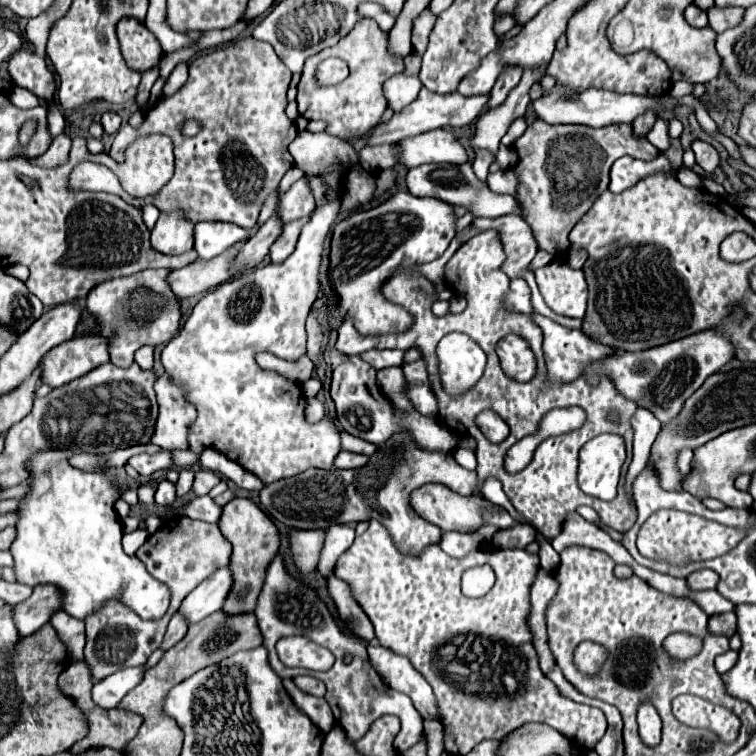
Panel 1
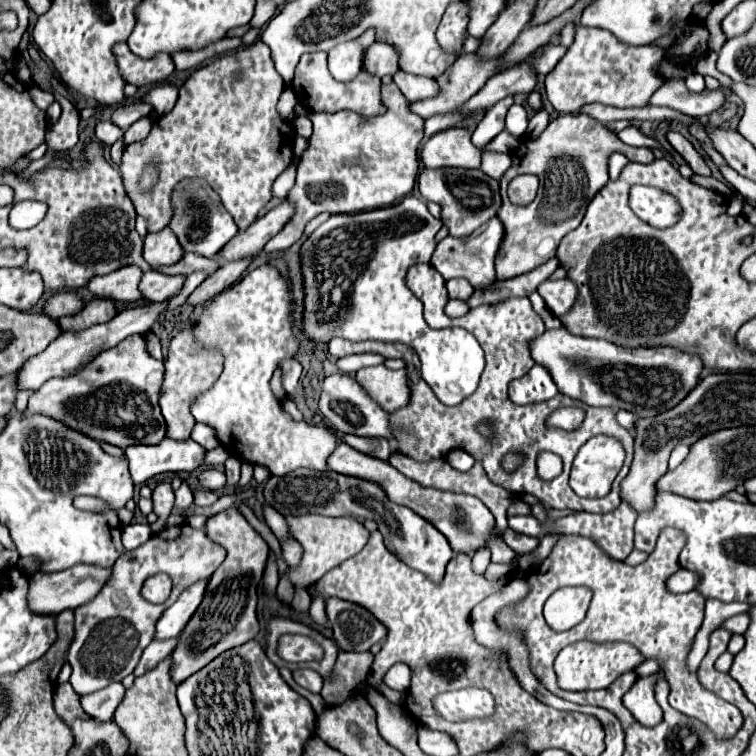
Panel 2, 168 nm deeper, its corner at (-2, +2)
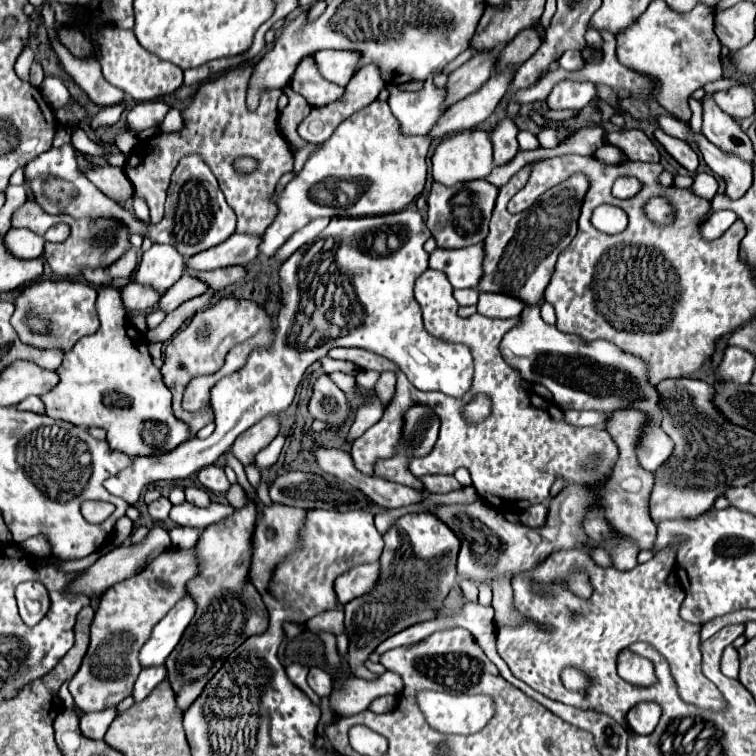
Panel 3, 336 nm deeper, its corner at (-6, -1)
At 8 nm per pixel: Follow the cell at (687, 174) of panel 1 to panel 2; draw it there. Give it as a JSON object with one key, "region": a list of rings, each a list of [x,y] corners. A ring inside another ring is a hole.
{"region":[[[628,126],[628,128],[620,130],[618,138],[620,138],[624,144],[628,144],[628,146],[648,146],[648,148],[663,149],[659,142],[652,140],[652,138],[646,136],[646,134],[642,134],[642,132],[640,132],[638,128],[634,128],[634,126]]]}

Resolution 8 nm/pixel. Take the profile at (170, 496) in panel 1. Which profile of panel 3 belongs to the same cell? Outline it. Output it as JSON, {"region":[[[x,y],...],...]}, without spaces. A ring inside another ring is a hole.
{"region":[[[160,497],[160,499],[156,499],[154,503],[148,505],[148,513],[150,513],[152,519],[156,519],[156,521],[164,521],[164,519],[168,519],[170,509],[172,509],[172,503],[170,503],[168,497]]]}

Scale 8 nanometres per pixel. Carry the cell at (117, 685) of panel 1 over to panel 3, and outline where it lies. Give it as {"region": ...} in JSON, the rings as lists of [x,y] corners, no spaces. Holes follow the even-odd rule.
{"region":[[[108,707],[104,711],[90,711],[90,713],[82,713],[80,717],[80,729],[86,737],[90,739],[104,739],[110,723],[114,721],[114,717],[118,715],[116,707]]]}

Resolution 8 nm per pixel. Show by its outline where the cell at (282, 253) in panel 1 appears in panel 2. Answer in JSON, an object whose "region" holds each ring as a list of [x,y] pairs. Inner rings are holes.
{"region":[[[392,82],[382,86],[382,104],[386,112],[374,118],[362,118],[354,112],[312,112],[298,104],[298,116],[308,116],[314,124],[314,134],[308,138],[308,148],[298,162],[298,176],[288,200],[294,204],[294,216],[288,224],[264,246],[264,252],[280,252],[302,238],[304,226],[320,212],[356,214],[376,208],[386,208],[414,190],[418,176],[418,146],[424,136],[424,120],[408,112],[408,100]]]}

